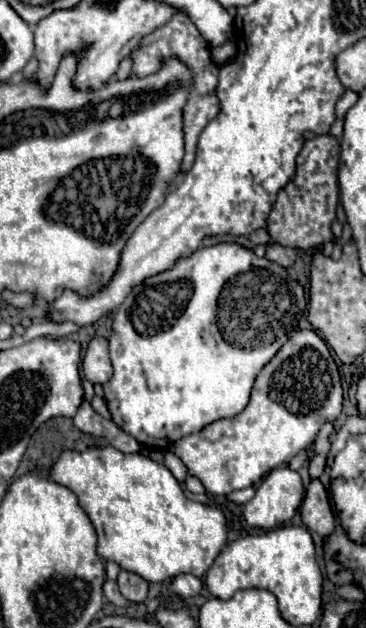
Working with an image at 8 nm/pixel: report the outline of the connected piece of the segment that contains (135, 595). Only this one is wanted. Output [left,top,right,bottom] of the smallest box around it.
[118,570,148,602]

